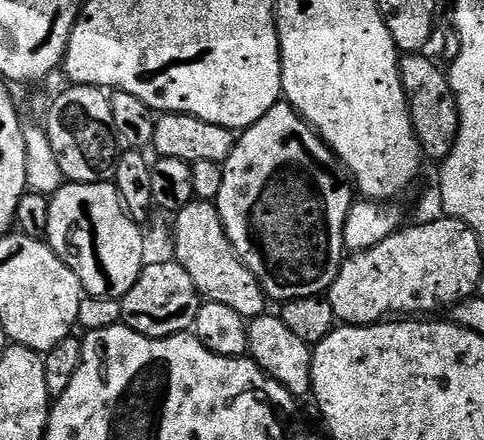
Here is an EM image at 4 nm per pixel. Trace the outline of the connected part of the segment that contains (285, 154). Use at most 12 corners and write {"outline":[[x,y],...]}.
{"outline":[[286,100],[236,137],[217,205],[268,299],[343,266],[347,167]]}

